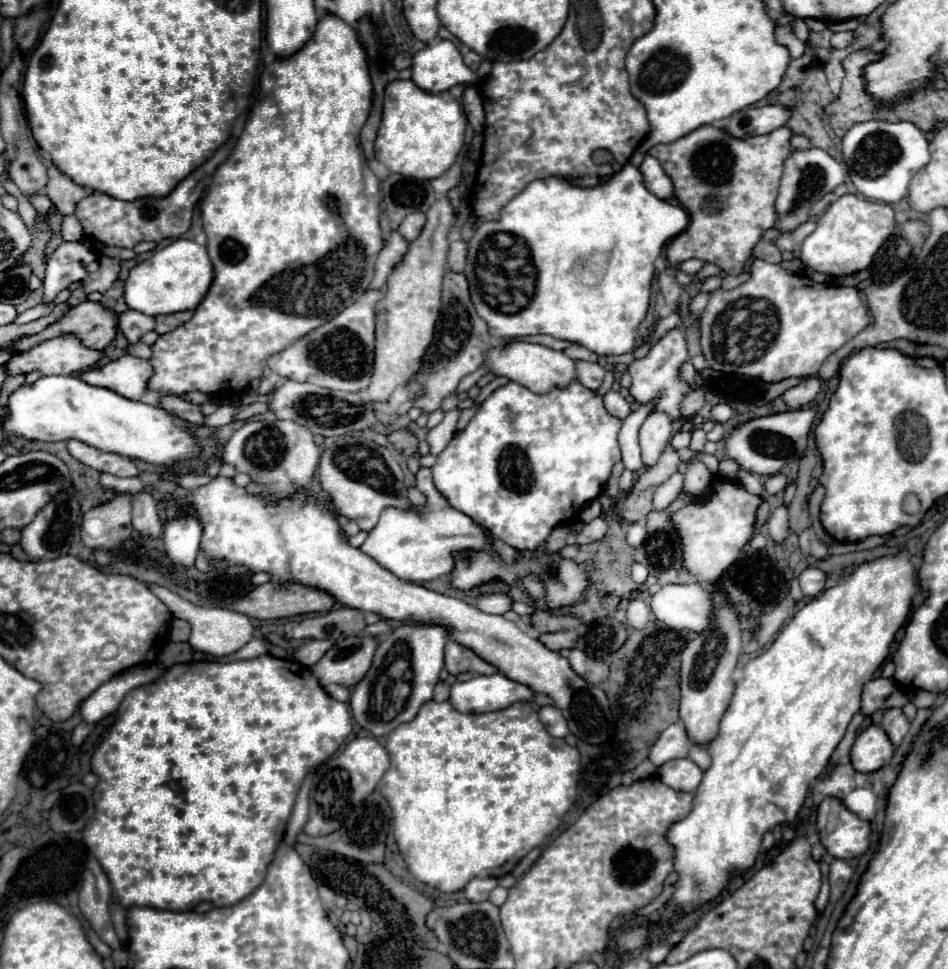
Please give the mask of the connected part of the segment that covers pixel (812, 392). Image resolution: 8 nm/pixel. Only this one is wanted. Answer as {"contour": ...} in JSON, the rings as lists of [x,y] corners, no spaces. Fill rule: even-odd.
{"contour":[[[806,378],[798,386],[794,386],[794,388],[790,388],[790,390],[784,392],[784,402],[792,410],[798,410],[804,404],[812,402],[818,392],[820,392],[820,380],[818,378]]]}

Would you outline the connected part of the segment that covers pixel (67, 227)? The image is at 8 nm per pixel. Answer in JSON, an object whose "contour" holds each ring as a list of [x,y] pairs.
{"contour":[[[66,216],[62,220],[62,236],[64,240],[72,240],[72,242],[80,242],[84,238],[84,230],[76,216]]]}

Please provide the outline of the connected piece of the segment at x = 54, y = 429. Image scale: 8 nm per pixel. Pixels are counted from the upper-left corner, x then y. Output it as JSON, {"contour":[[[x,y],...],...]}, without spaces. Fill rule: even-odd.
{"contour":[[[42,376],[32,386],[18,388],[10,396],[6,408],[10,416],[4,418],[4,430],[14,436],[24,436],[30,440],[46,440],[46,442],[76,438],[102,452],[112,452],[132,460],[142,460],[154,466],[162,466],[166,470],[174,468],[176,464],[184,464],[200,458],[200,444],[194,438],[194,434],[184,426],[184,420],[180,420],[178,416],[174,416],[162,406],[150,406],[144,402],[128,400],[108,388],[90,386],[78,376]]]}

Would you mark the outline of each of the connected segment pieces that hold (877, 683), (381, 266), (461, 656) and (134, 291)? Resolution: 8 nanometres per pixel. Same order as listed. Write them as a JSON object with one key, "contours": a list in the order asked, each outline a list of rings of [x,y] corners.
{"contours":[[[[874,678],[866,682],[862,692],[862,714],[866,716],[874,714],[894,690],[898,690],[898,686],[894,680],[888,680],[888,678]]],[[[392,232],[390,240],[384,244],[382,252],[378,254],[376,260],[376,274],[374,280],[370,284],[370,288],[382,288],[388,280],[388,272],[392,272],[392,268],[396,268],[396,264],[400,264],[400,256],[404,256],[404,252],[408,252],[408,240],[404,240],[404,236],[400,236],[400,232]]],[[[452,640],[446,642],[446,670],[450,674],[454,674],[454,676],[460,674],[460,672],[474,672],[474,674],[492,674],[492,672],[498,672],[496,666],[488,664],[476,652],[472,652],[466,646],[454,644]]],[[[178,238],[130,270],[124,284],[124,300],[132,310],[148,316],[194,310],[196,304],[200,304],[200,300],[208,294],[212,276],[214,268],[212,260],[208,260],[206,248],[194,240]]]]}

